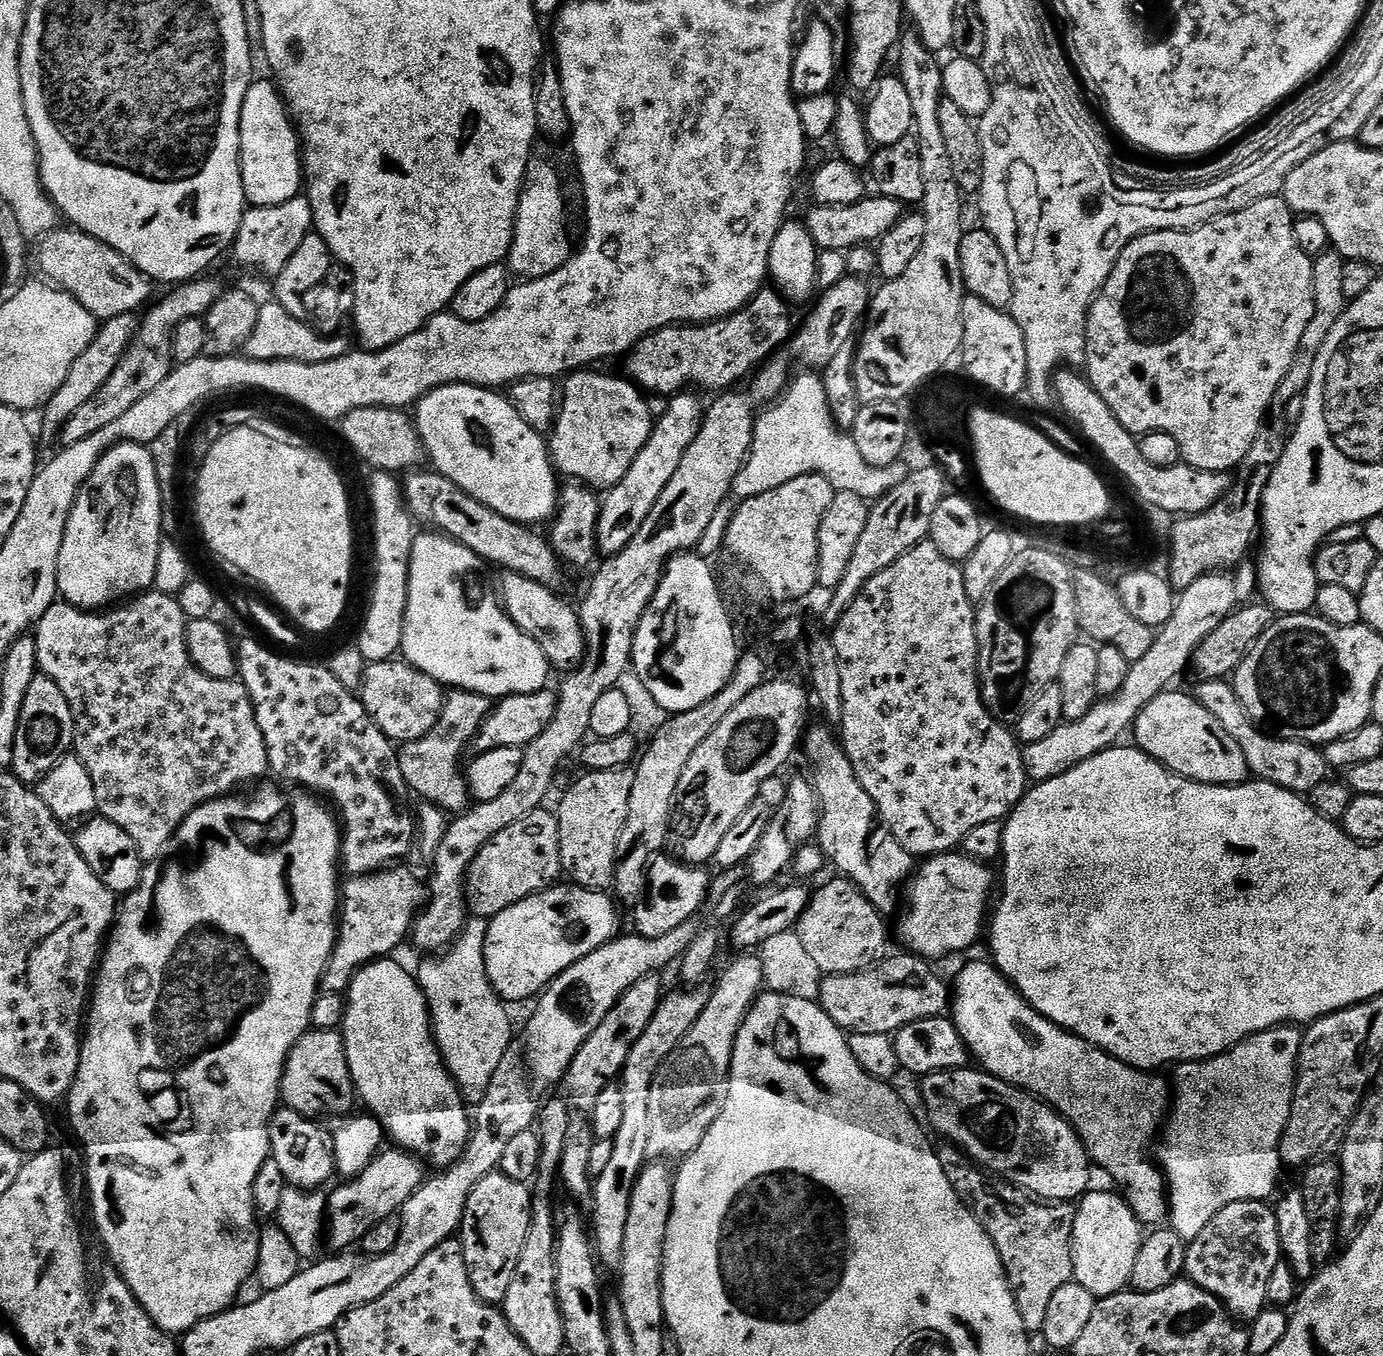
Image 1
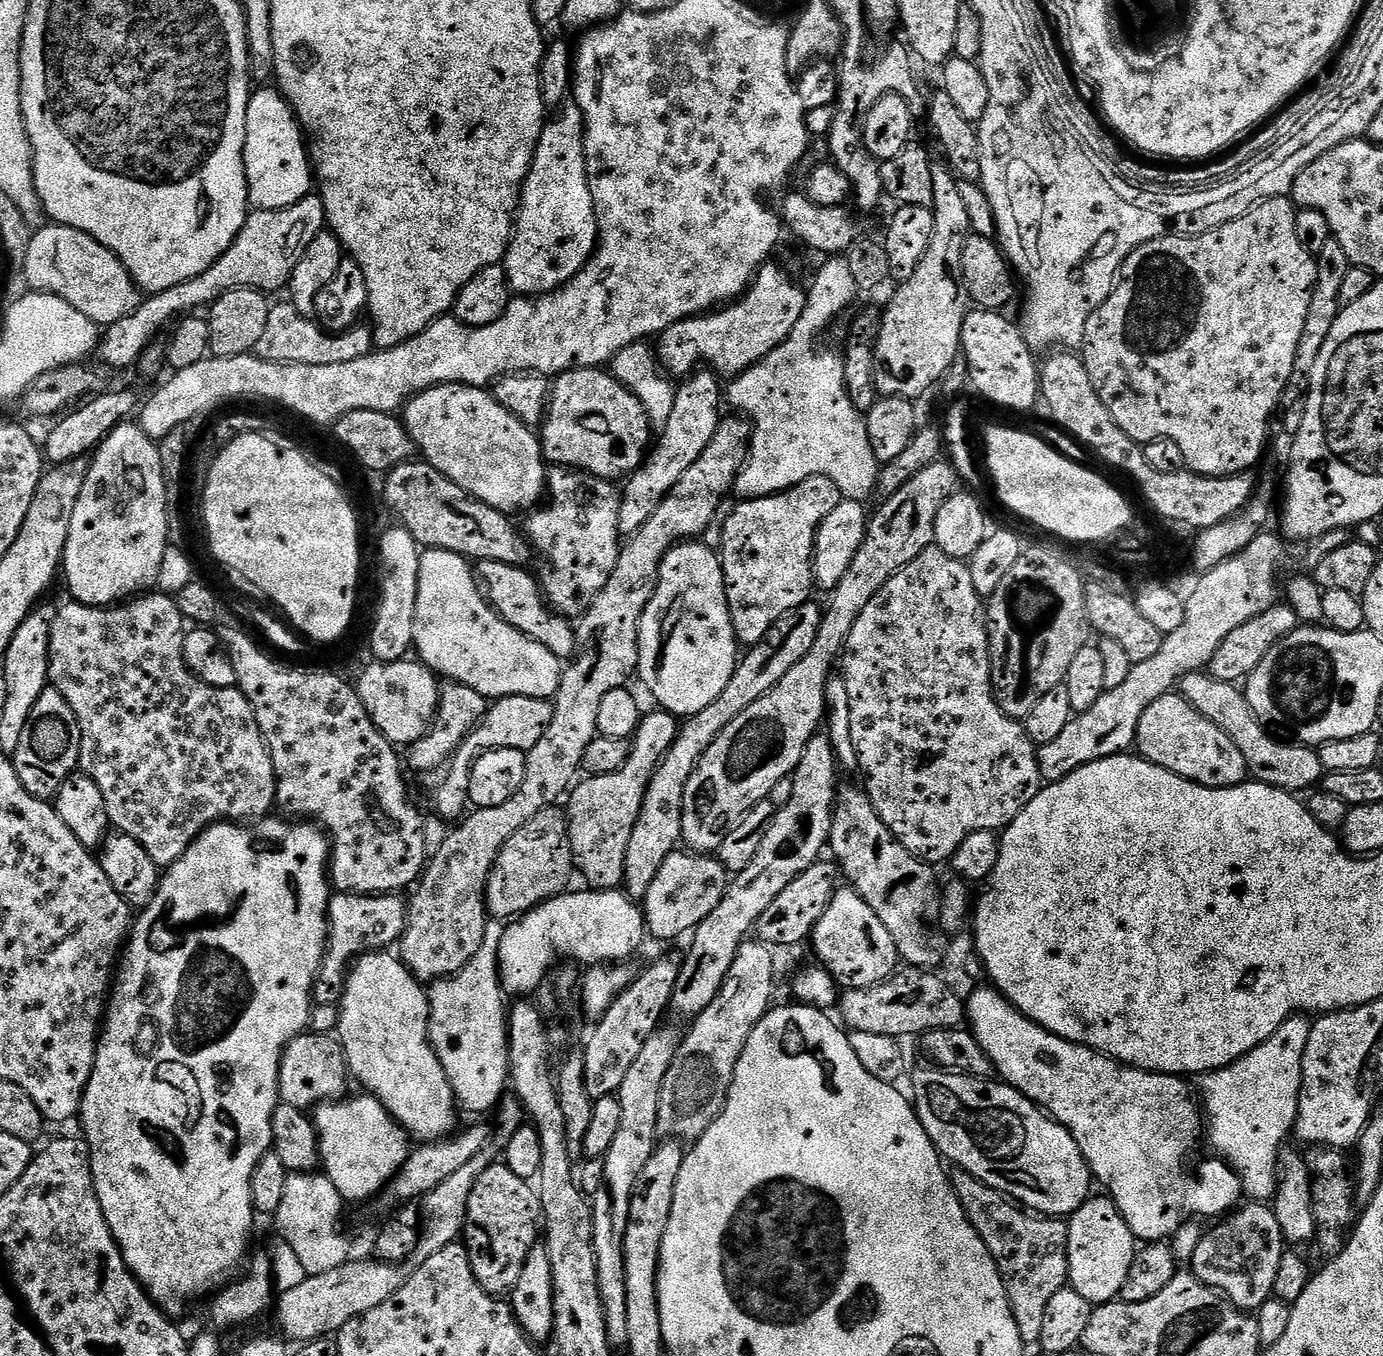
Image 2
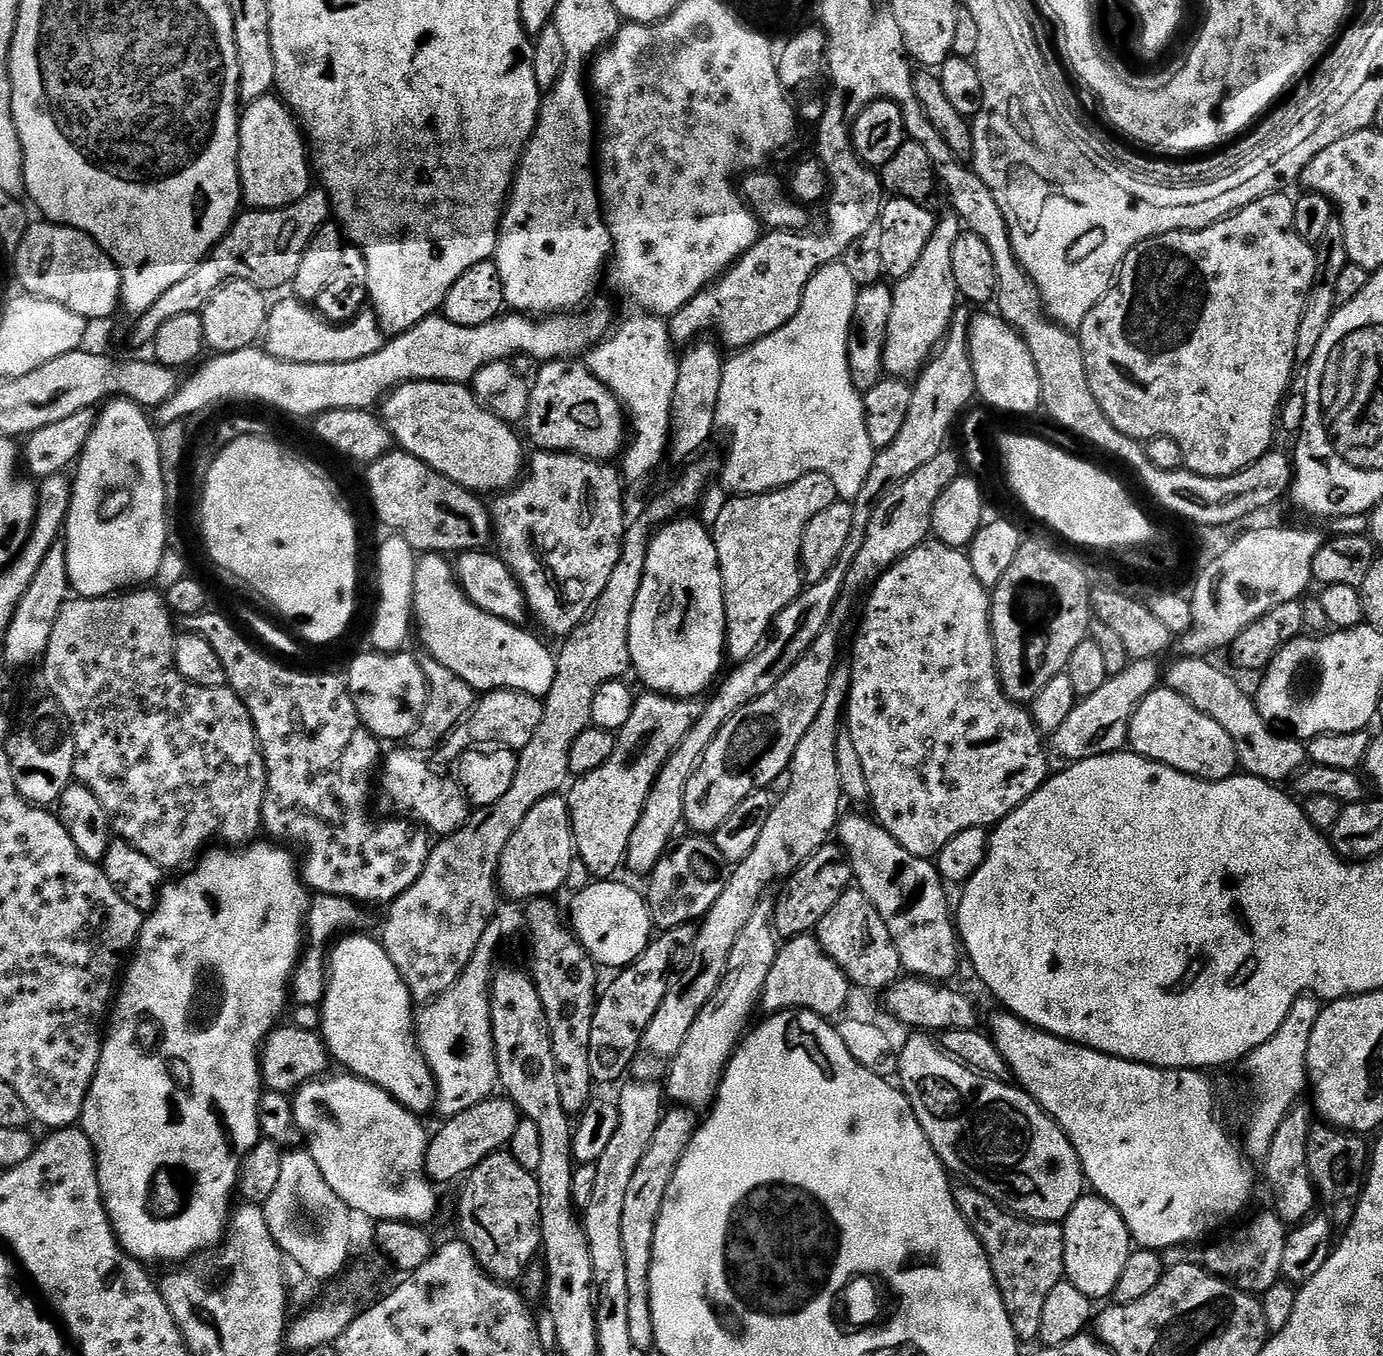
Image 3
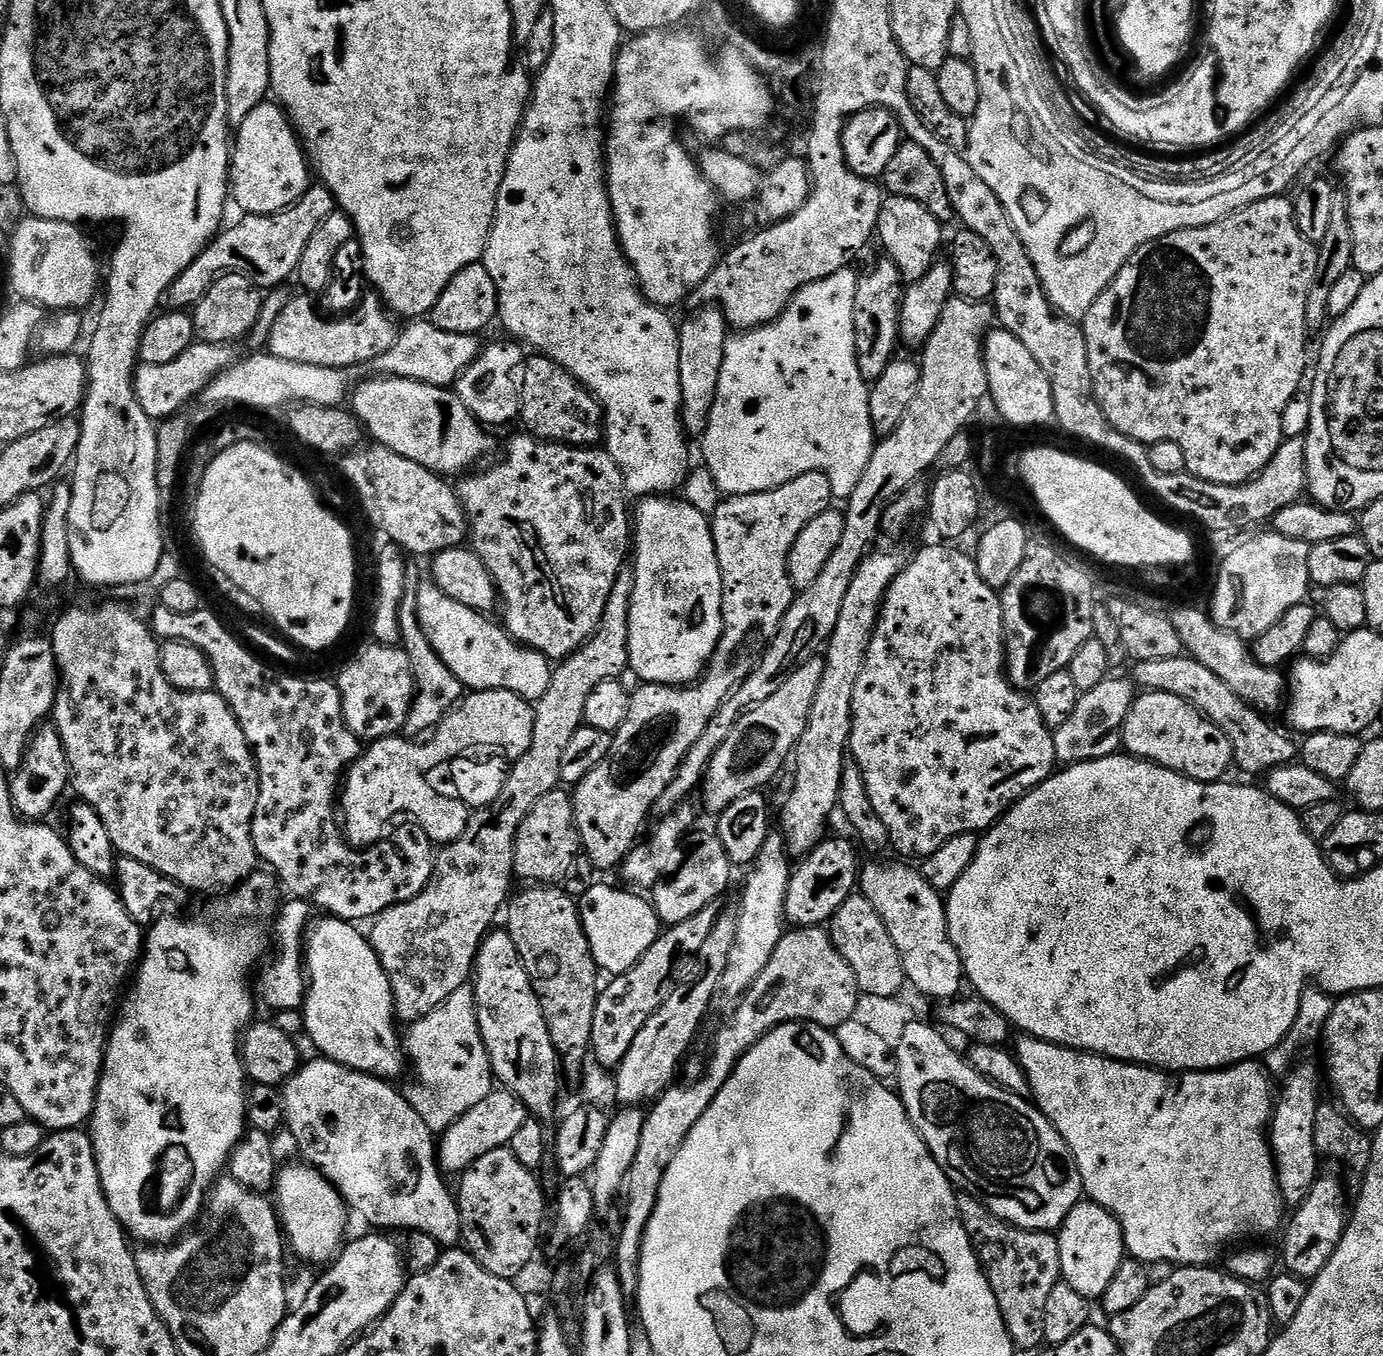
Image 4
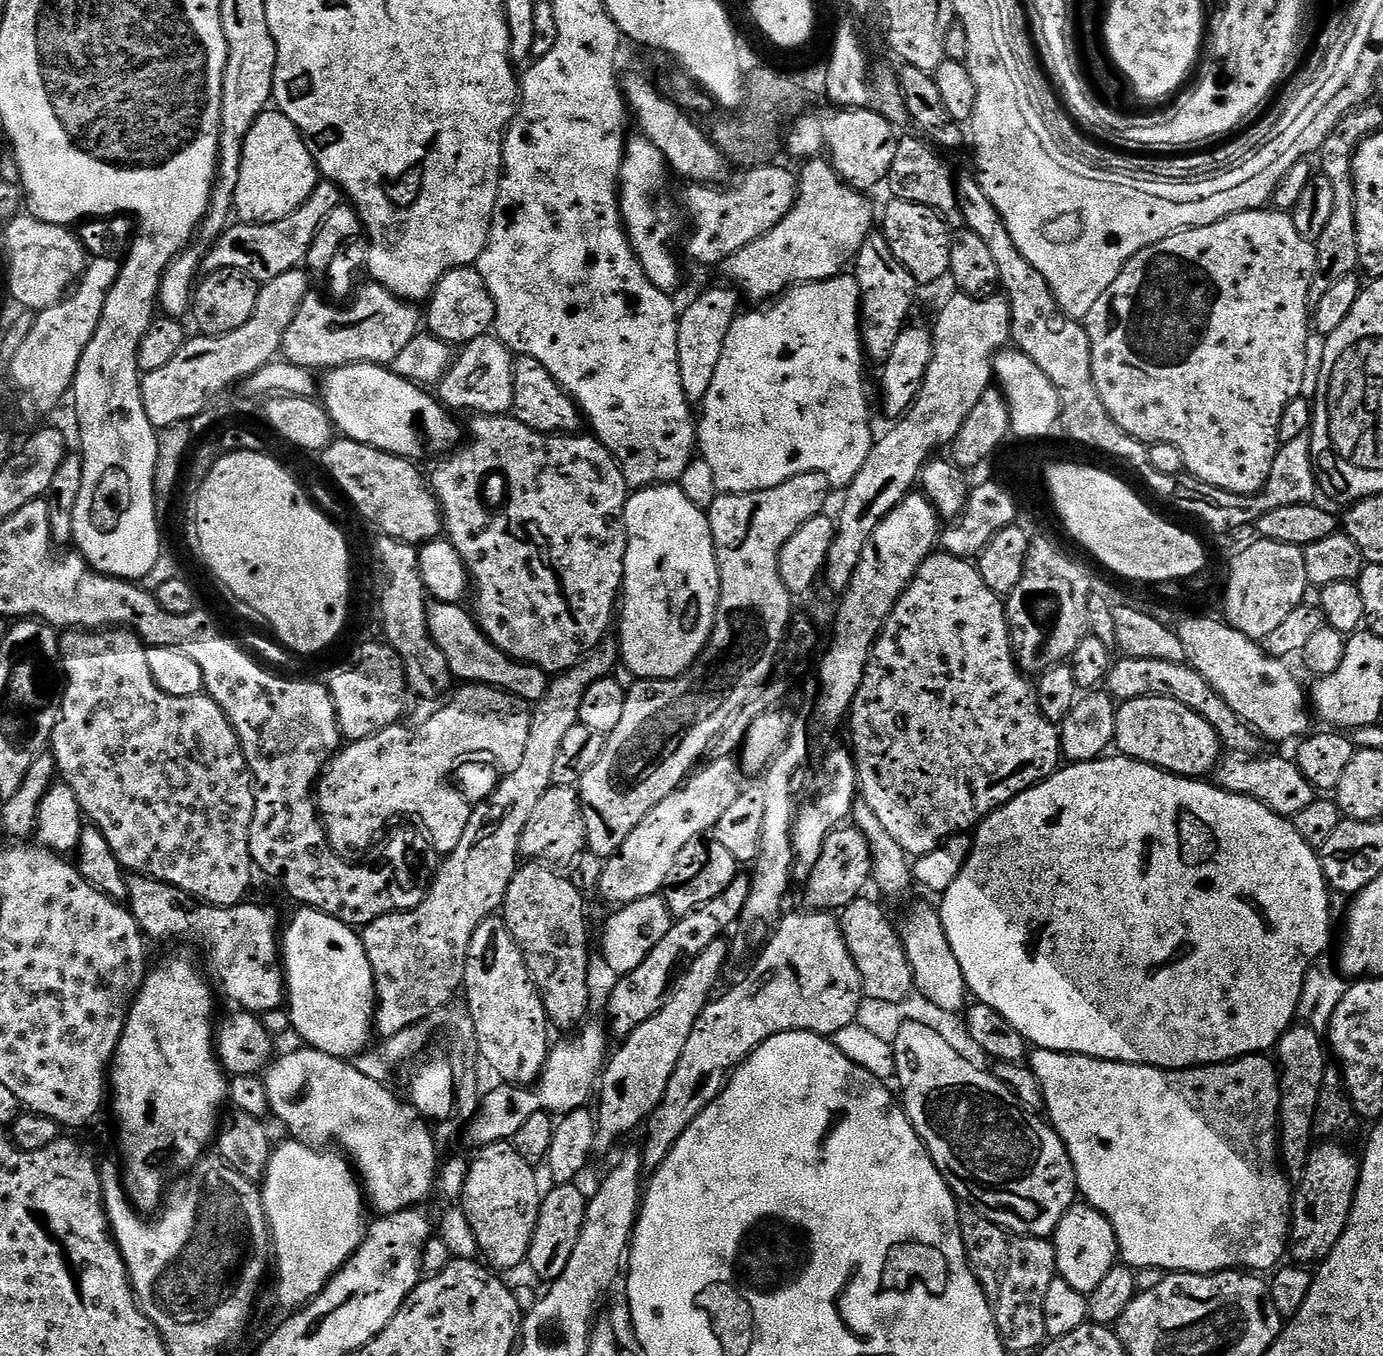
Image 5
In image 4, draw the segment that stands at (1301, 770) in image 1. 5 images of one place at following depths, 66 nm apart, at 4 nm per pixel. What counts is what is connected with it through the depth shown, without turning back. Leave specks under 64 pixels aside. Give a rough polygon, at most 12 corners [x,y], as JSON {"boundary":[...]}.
{"boundary":[[1192,656],[1138,660],[1137,689],[1187,700],[1244,772],[1297,759],[1297,741]]}

